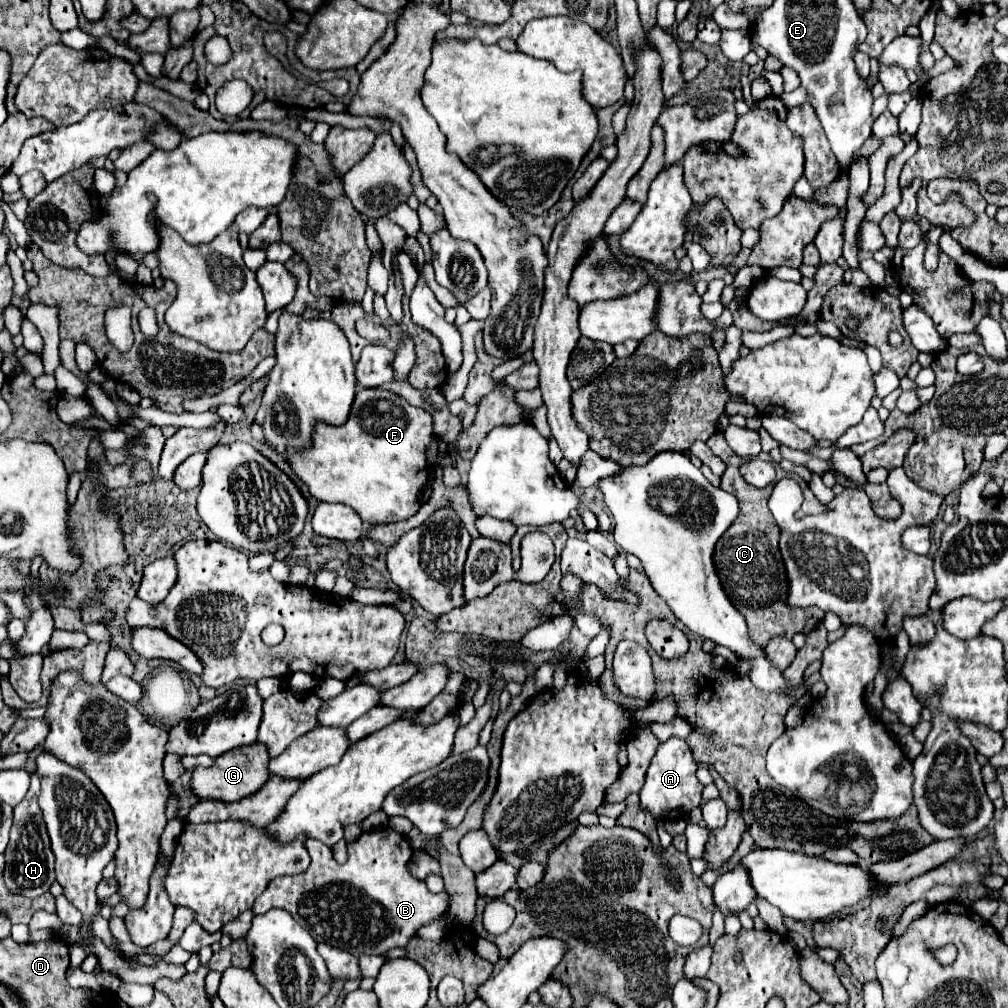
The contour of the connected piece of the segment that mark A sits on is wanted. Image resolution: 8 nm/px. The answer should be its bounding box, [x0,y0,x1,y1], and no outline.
[640,738,704,820]

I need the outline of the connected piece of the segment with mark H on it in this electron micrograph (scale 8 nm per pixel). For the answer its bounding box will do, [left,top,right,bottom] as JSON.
[4,774,56,898]

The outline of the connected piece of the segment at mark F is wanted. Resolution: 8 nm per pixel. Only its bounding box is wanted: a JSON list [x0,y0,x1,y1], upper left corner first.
[288,388,434,526]

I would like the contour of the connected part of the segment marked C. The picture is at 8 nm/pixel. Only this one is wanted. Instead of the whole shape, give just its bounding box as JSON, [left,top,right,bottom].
[708,432,824,648]

